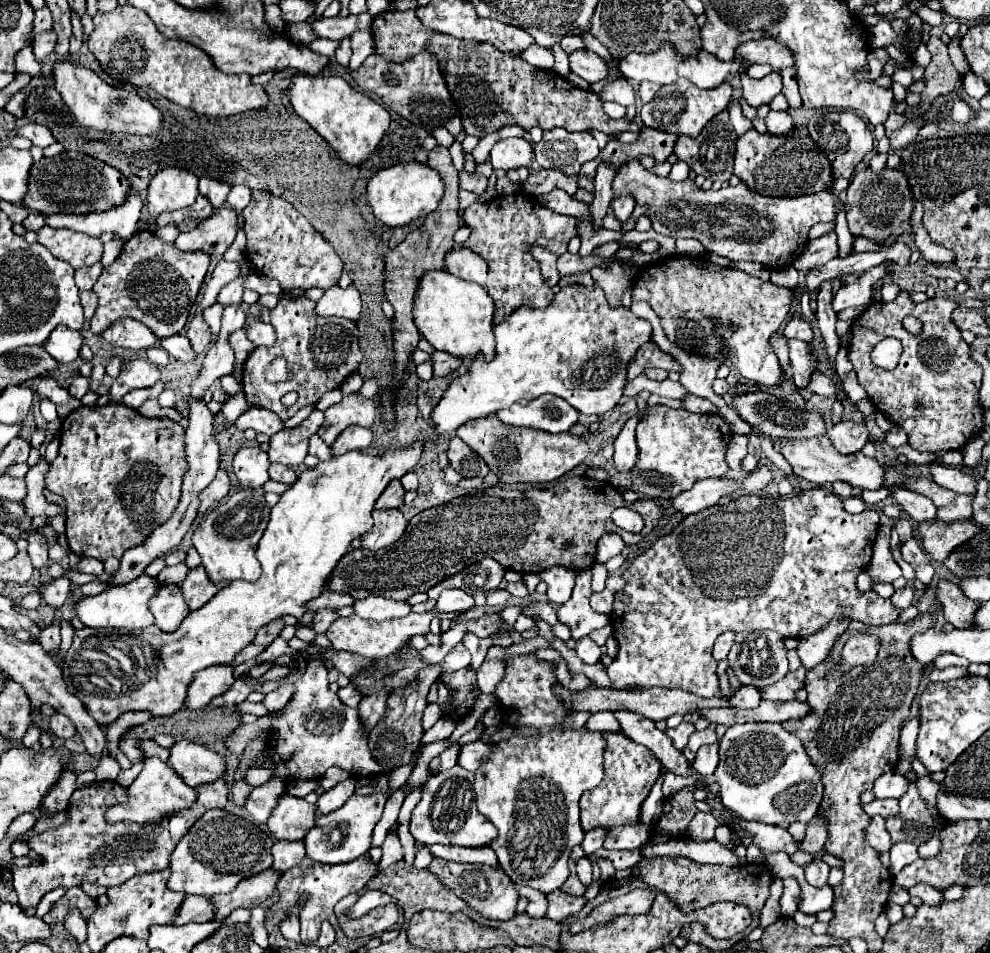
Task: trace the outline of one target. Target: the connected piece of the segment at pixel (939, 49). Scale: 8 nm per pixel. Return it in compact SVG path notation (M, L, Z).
M931 35L929 41L927 41L927 49L933 55L933 59L931 59L929 67L925 69L927 85L925 85L925 91L921 93L923 97L921 97L917 115L921 115L935 97L947 95L953 89L961 89L963 87L961 85L961 75L953 69L951 61L949 61L947 45L937 35Z

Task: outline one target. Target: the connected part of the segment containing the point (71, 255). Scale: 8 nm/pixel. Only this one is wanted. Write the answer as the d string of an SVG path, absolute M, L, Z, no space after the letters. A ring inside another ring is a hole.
M45 225L41 227L41 231L37 231L37 241L45 245L55 257L71 263L71 267L75 269L99 263L103 253L101 239L71 229L53 229Z

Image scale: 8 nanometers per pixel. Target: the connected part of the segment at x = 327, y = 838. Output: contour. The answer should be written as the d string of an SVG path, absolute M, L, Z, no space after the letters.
M411 760L409 765L405 767L397 767L395 771L389 771L387 781L389 781L389 789L387 791L375 791L369 795L351 795L347 799L347 803L343 807L339 807L337 811L331 811L329 815L317 817L315 821L315 829L309 829L303 843L305 843L305 851L307 857L311 857L313 861L319 863L349 863L353 859L357 859L359 855L365 855L369 851L371 845L371 835L373 835L373 827L377 825L377 821L381 819L385 801L387 801L387 793L401 787L409 773L412 773L416 763Z

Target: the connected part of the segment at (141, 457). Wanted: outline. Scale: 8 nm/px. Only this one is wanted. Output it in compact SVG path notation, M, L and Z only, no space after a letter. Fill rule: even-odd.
M107 403L105 407L79 407L67 415L61 425L59 455L51 461L45 475L45 485L51 493L65 499L67 507L67 543L79 557L95 557L105 561L141 545L151 531L163 525L181 501L181 481L189 471L185 461L185 429L167 419L143 417L139 411L123 403ZM169 429L171 437L161 437L159 431Z

